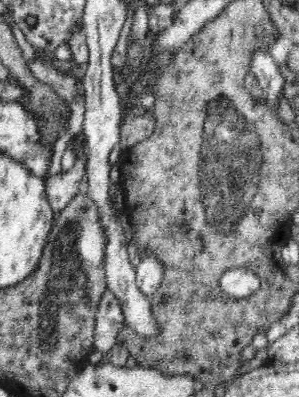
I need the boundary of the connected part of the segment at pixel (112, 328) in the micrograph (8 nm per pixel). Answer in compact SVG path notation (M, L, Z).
M108 288L103 292L95 319L94 348L109 353L116 337L125 327L122 306Z

